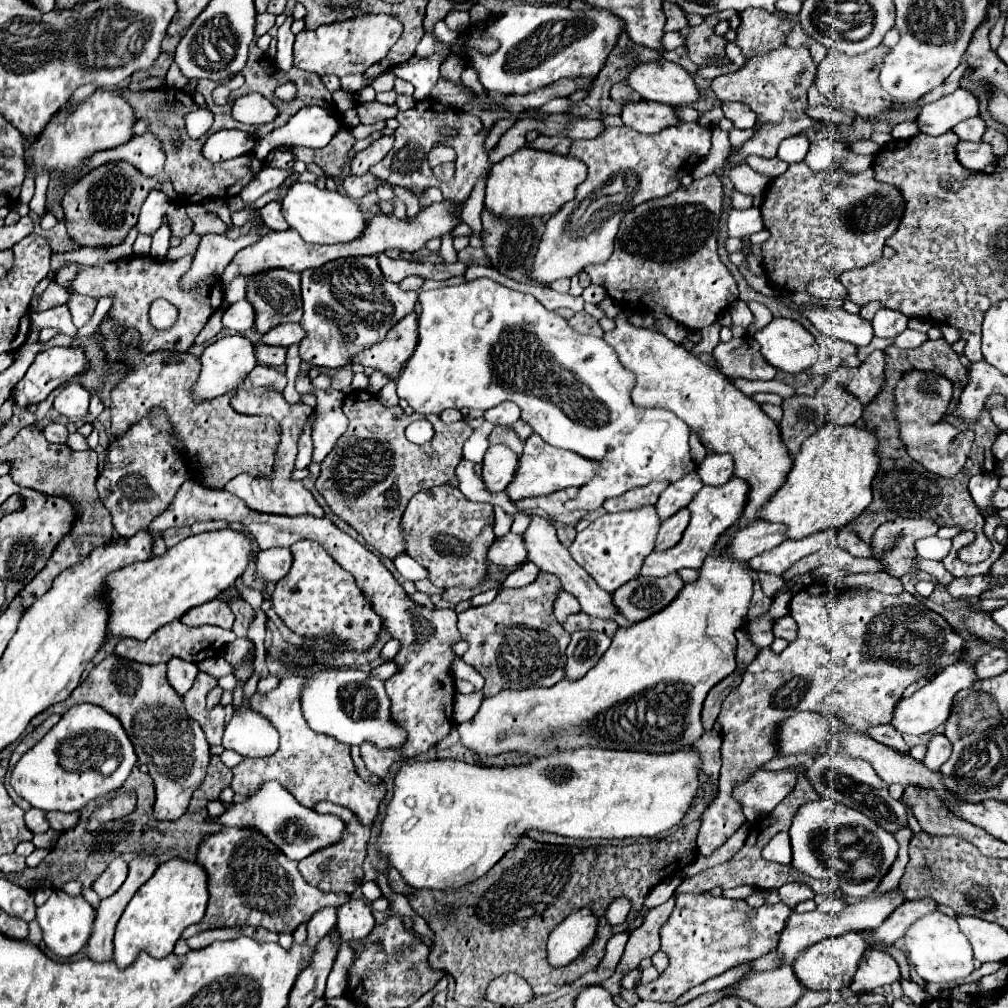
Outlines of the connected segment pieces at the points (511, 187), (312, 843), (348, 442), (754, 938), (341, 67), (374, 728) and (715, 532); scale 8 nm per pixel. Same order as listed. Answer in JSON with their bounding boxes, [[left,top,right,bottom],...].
[[485,146,587,218],[207,780,345,862],[315,390,473,558],[641,892,791,1002],[293,14,403,78],[301,670,403,750],[639,476,749,578]]

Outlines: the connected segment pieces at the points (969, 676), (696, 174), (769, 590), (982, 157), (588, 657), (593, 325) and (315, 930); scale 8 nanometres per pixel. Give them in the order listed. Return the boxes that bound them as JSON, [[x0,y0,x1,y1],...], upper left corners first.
[[889,662,977,736],[693,128,731,178],[759,572,787,598],[955,142,995,170],[565,630,611,680],[569,312,603,336],[307,907,337,947]]

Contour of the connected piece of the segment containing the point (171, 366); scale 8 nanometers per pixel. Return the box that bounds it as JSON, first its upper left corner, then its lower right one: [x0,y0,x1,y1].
[111,330,281,488]

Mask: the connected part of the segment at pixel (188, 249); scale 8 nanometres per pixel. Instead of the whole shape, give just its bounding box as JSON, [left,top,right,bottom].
[166,235,200,260]

